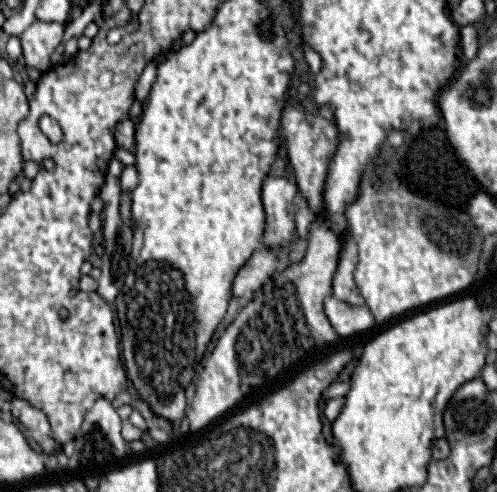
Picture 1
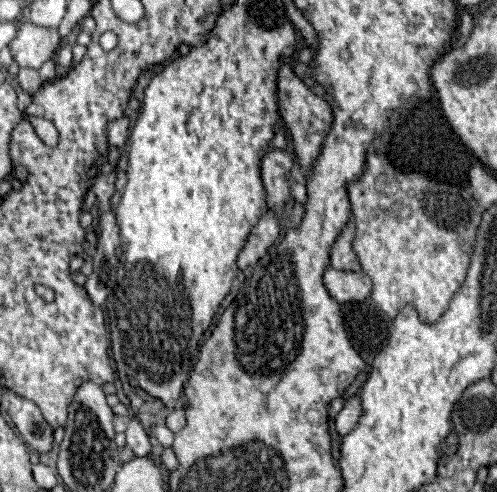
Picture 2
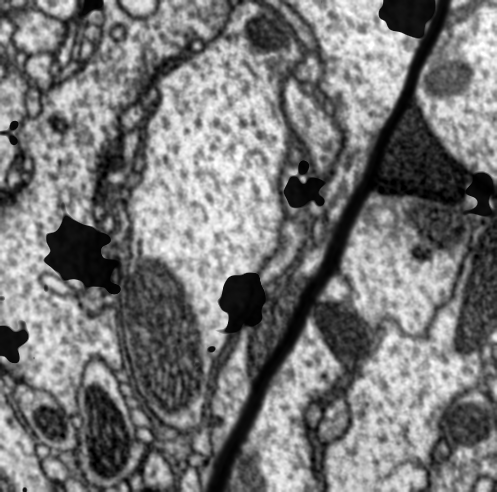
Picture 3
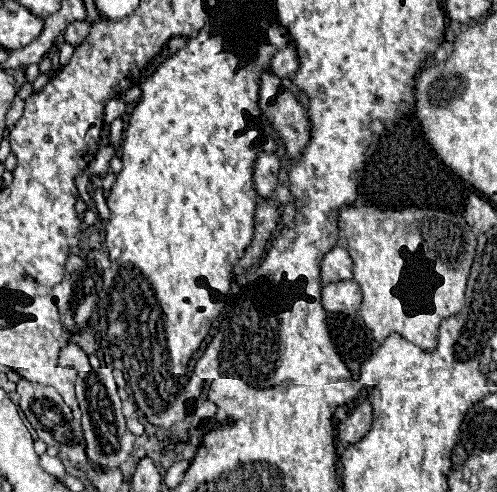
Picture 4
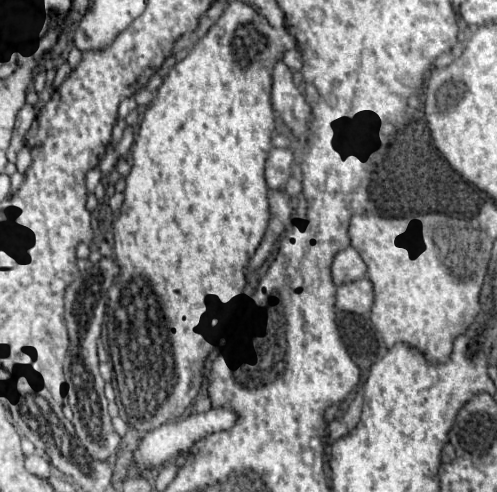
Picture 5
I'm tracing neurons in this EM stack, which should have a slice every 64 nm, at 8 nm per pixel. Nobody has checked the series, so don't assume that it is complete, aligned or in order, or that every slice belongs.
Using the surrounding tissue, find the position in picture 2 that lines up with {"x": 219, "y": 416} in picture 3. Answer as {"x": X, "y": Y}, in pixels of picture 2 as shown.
{"x": 199, "y": 394}

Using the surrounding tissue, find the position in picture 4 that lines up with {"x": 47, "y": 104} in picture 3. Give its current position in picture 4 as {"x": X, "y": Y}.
{"x": 30, "y": 101}

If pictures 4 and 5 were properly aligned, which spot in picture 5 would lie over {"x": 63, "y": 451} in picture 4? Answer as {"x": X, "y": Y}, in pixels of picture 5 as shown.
{"x": 53, "y": 451}

